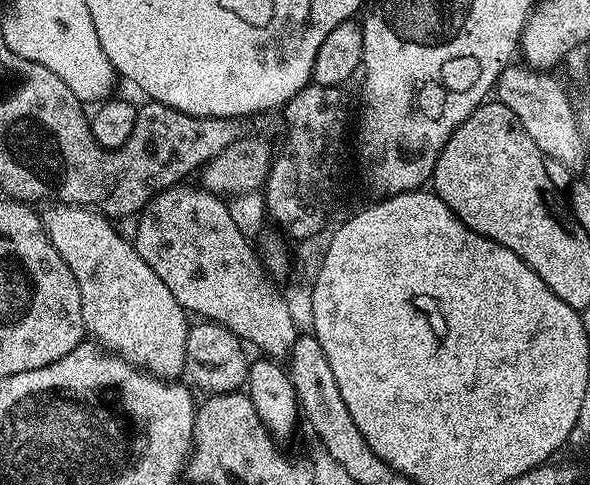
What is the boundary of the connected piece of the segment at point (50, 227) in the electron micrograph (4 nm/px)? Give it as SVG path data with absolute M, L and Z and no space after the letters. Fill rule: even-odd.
M54 202L42 209L41 219L47 237L53 242L57 254L73 270L73 278L77 278L77 290L81 290L81 314L86 335L98 347L116 355L130 364L160 378L179 378L185 369L185 338L189 327L188 313L173 298L169 286L153 274L149 262L137 254L134 243L122 237L114 223L103 213L94 208L86 208L84 204L57 204Z

